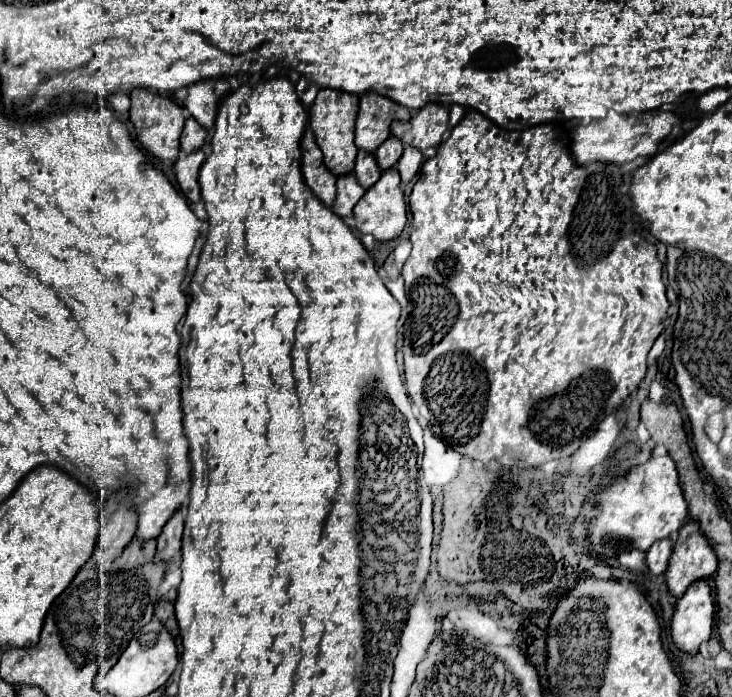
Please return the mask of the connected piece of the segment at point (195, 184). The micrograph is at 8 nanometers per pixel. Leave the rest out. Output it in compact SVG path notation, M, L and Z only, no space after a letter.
M201 150L181 156L175 162L175 172L177 172L177 182L189 202L199 202L201 200L201 188L199 188L199 168L205 160L205 154Z

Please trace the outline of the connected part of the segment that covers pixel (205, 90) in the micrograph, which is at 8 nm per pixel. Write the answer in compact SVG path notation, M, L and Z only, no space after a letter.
M203 80L199 84L189 86L185 108L203 128L211 130L217 118L217 108L219 108L219 98L215 94L215 82Z

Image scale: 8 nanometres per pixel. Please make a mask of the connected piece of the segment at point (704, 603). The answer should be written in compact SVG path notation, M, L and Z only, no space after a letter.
M707 580L693 582L679 598L671 618L671 638L687 654L697 654L699 646L711 638L715 620L713 590Z

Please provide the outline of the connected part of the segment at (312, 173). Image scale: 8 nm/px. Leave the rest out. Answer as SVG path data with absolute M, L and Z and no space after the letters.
M307 128L301 138L301 172L303 172L307 186L313 190L313 194L325 206L331 206L335 200L335 192L337 192L335 190L337 178L329 170L325 170L323 154L319 146L315 144L311 128Z

